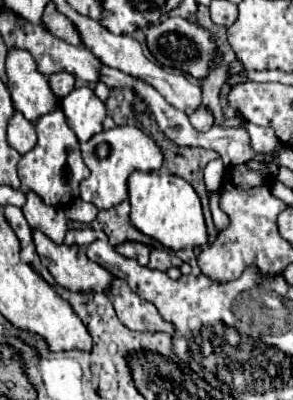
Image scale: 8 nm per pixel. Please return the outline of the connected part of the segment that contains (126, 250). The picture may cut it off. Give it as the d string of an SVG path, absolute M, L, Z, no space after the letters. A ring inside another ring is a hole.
M129 240L129 242L123 242L123 244L115 246L115 250L125 258L135 258L143 266L147 266L147 262L149 262L149 246L141 244L141 242L131 242Z

